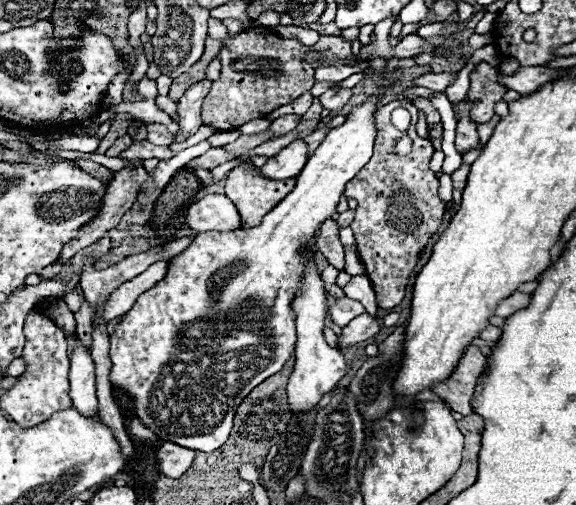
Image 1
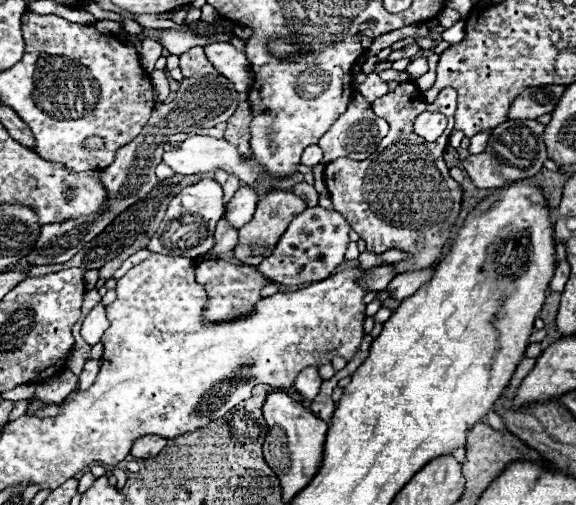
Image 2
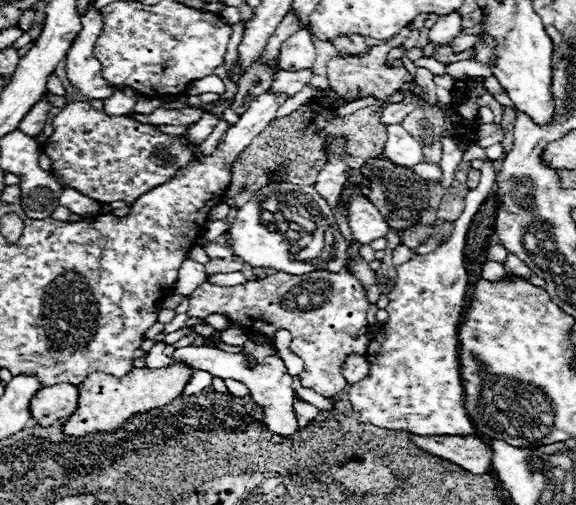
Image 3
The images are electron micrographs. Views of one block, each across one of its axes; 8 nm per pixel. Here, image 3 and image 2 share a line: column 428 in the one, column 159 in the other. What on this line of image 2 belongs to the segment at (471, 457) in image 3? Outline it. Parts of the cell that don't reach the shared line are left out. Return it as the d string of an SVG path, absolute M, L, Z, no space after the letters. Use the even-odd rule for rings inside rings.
M142 436L134 442L132 446L132 456L138 458L138 460L148 460L148 458L154 458L156 454L160 454L160 450L166 446L166 438L162 436Z

